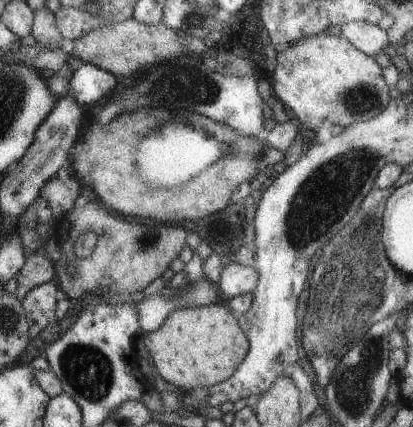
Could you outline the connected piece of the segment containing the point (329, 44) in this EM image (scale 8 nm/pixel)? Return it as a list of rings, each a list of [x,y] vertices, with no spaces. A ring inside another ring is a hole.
[[[321,32],[301,38],[285,50],[279,50],[275,57],[275,69],[269,78],[273,96],[287,107],[291,116],[305,112],[321,118],[321,126],[312,133],[319,144],[332,137],[333,125],[345,128],[369,120],[390,102],[382,69],[373,58],[353,48],[338,34],[330,36]]]

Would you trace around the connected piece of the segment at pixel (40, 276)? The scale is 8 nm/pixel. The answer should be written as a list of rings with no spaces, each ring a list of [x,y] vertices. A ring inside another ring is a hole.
[[[33,251],[30,255],[24,258],[23,266],[18,270],[15,276],[17,280],[17,288],[14,296],[17,300],[22,300],[24,294],[29,290],[39,286],[45,280],[55,280],[57,266],[53,261],[47,260],[38,251]]]

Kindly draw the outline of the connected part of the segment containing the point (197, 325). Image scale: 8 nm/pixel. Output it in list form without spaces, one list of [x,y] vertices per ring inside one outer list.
[[[225,302],[175,310],[161,328],[140,336],[154,372],[165,384],[173,384],[179,390],[210,387],[229,378],[248,349],[247,338]]]

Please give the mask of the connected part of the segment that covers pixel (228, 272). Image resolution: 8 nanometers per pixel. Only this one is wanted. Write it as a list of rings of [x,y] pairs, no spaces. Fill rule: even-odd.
[[[229,263],[222,268],[215,284],[226,300],[240,294],[252,294],[257,286],[257,270],[253,264]]]

